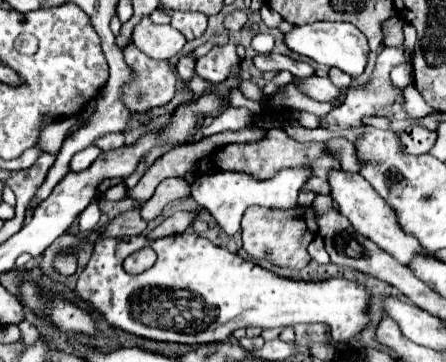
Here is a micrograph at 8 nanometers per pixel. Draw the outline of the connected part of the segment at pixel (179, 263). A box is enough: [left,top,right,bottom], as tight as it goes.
[75,232,369,344]

